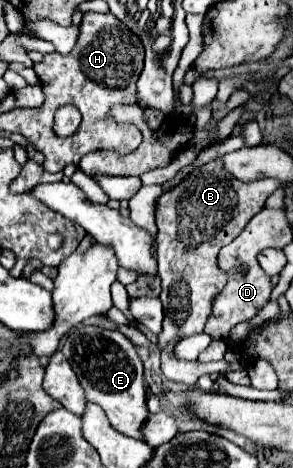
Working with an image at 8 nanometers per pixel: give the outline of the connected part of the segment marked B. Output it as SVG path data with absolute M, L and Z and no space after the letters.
M215 159L191 175L175 189L161 195L157 203L157 263L161 277L161 303L165 309L163 329L157 335L157 345L163 349L177 337L201 333L211 313L213 297L223 291L229 277L217 265L221 247L231 243L247 225L247 221L263 209L269 195L277 191L277 179L259 179L251 183L237 181L225 173L221 159Z

